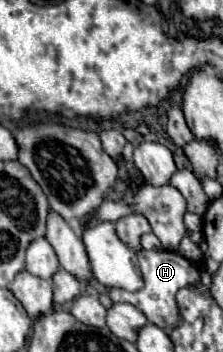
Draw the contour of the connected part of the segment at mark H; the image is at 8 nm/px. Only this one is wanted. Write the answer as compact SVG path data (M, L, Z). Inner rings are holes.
M141 250L139 252L139 258L141 258L141 272L143 272L143 280L145 280L145 286L137 292L127 292L127 290L109 290L109 296L113 302L127 302L127 304L133 304L135 308L139 308L147 320L163 330L173 330L179 320L181 320L181 314L179 314L179 304L175 300L177 292L181 288L191 288L191 286L199 286L199 270L193 266L193 262L189 262L187 258L183 258L181 254L177 252L153 252L153 250Z

